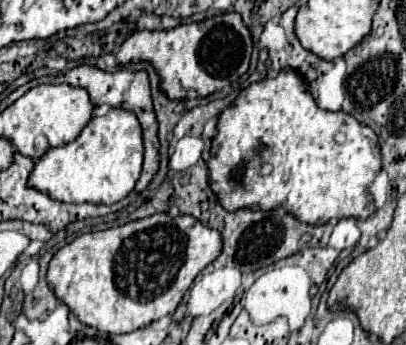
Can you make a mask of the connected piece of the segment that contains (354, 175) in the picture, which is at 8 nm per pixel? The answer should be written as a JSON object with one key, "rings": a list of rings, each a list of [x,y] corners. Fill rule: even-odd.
{"rings":[[[281,70],[275,78],[265,78],[259,82],[253,82],[251,86],[243,88],[239,92],[239,96],[235,98],[233,106],[225,108],[219,118],[217,118],[217,134],[211,140],[211,158],[207,160],[209,166],[209,186],[211,190],[217,194],[219,204],[229,210],[241,210],[241,208],[251,208],[251,210],[275,210],[275,208],[285,208],[289,214],[293,214],[295,218],[299,218],[301,222],[307,224],[325,224],[329,220],[341,220],[341,218],[355,218],[355,220],[365,220],[367,216],[371,216],[375,212],[375,204],[373,204],[373,196],[369,194],[369,186],[375,180],[375,176],[381,170],[381,152],[379,152],[379,142],[377,142],[377,134],[369,128],[359,124],[355,118],[351,118],[345,112],[329,112],[329,110],[321,110],[307,84],[303,82],[303,78],[295,72],[295,70]],[[335,132],[345,132],[345,140],[343,142],[335,142]]]}

